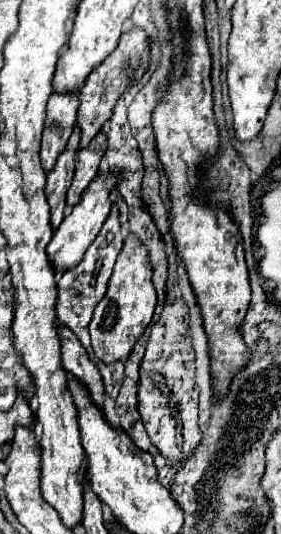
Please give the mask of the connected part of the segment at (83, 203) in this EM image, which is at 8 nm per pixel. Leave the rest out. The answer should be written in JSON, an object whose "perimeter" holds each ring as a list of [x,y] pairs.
{"perimeter":[[[96,178],[82,194],[82,200],[72,208],[72,212],[64,218],[64,222],[60,224],[58,232],[54,232],[54,238],[50,240],[46,254],[50,264],[58,270],[72,270],[76,266],[76,262],[80,262],[90,246],[90,242],[94,242],[94,238],[98,236],[104,220],[108,218],[112,200],[110,200],[110,192],[114,190],[114,178],[110,178],[108,182],[102,182],[102,178]]]}

